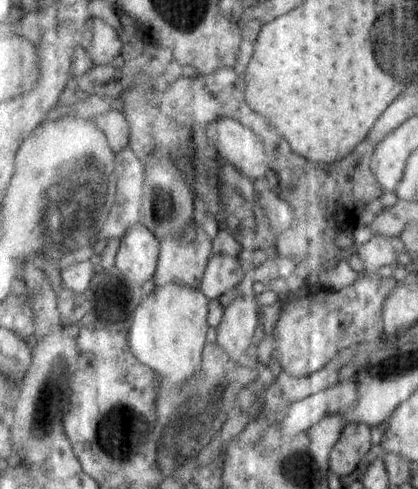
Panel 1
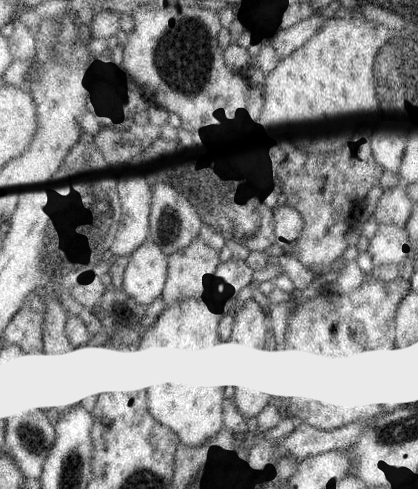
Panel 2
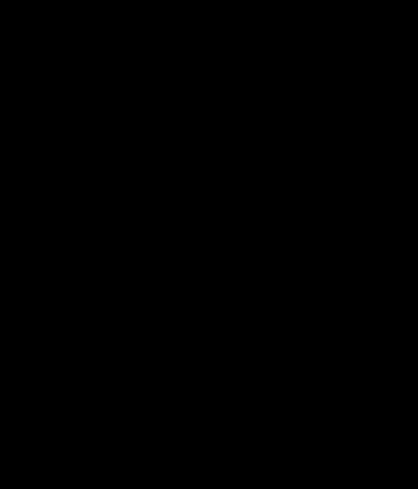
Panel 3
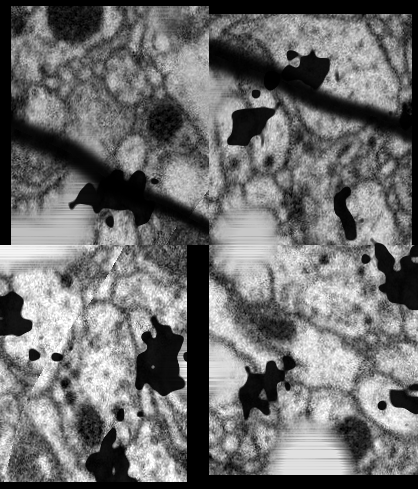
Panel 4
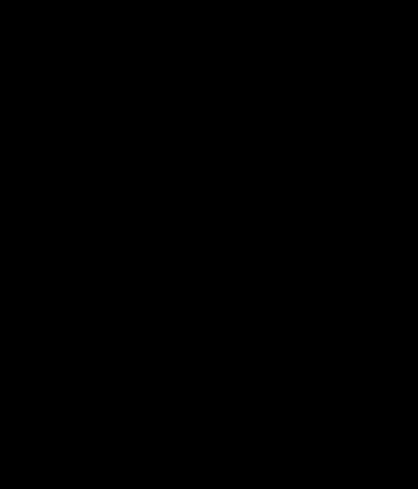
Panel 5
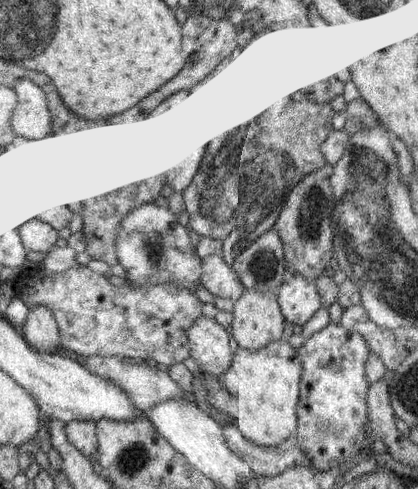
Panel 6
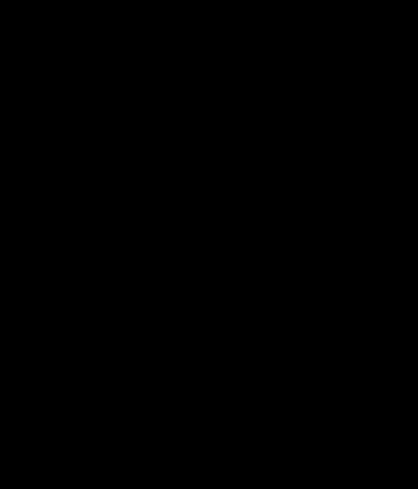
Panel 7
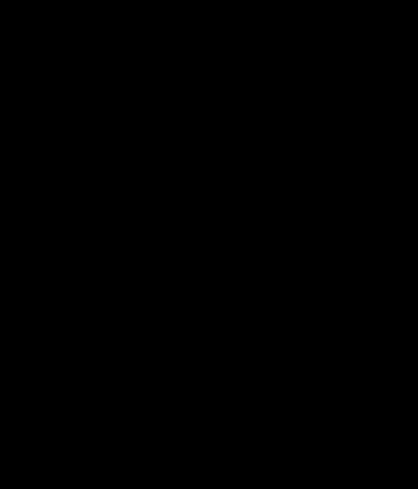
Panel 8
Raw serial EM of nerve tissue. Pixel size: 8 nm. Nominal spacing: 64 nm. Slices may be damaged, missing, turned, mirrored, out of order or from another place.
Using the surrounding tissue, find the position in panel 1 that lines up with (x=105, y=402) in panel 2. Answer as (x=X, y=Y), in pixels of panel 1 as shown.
(x=85, y=337)

